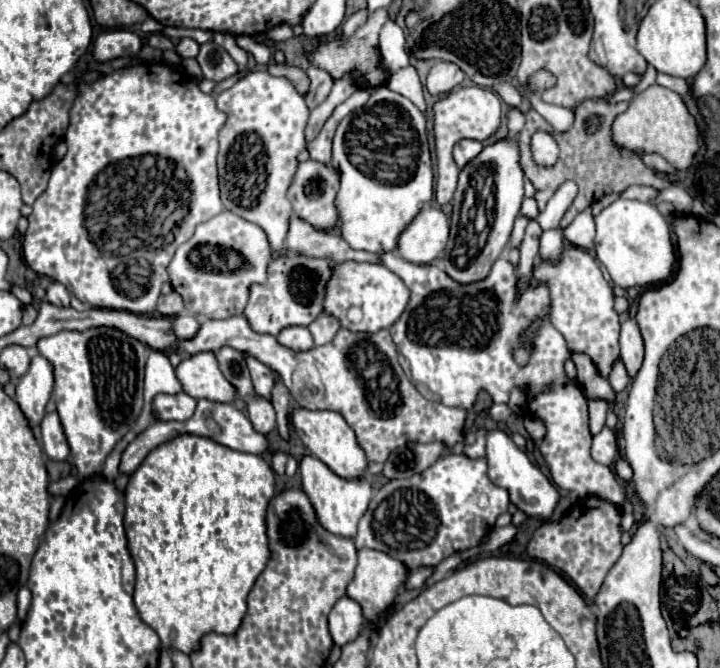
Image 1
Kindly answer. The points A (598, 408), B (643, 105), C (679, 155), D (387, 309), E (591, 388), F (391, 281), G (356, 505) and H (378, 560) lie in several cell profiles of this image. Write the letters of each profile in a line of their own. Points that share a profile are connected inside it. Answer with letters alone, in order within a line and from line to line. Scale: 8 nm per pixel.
A
B C
D F
E
G
H

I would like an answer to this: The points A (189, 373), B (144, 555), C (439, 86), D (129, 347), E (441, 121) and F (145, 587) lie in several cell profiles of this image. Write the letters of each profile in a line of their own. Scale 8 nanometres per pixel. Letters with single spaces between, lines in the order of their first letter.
A
B F
C
D
E

